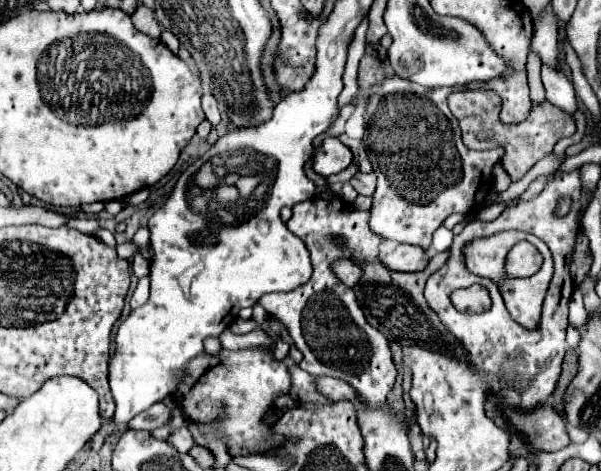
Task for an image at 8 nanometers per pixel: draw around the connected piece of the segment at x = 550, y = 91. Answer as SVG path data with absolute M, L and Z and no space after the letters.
M541 67L541 79L547 91L547 101L555 103L559 109L573 113L575 111L575 91L573 91L573 83L561 73L561 71L553 71L549 67Z

